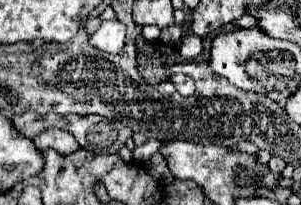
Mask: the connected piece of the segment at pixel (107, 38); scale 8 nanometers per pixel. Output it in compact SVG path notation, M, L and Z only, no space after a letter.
M117 19L103 21L101 27L91 35L91 43L103 53L121 53L125 45L125 25Z

